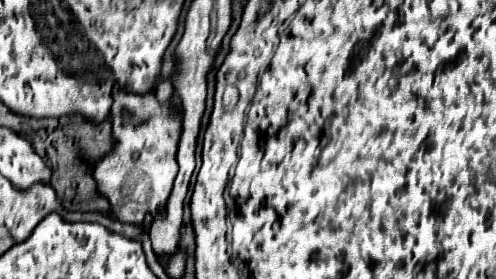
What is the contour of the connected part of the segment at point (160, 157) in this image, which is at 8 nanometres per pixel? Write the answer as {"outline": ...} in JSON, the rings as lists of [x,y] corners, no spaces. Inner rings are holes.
{"outline":[[[113,91],[113,135],[117,145],[101,161],[95,163],[97,189],[111,203],[111,213],[121,223],[141,225],[147,211],[153,215],[163,207],[171,191],[171,181],[178,171],[176,153],[182,132],[180,101],[170,99],[159,105],[155,95],[131,95],[129,91]]]}

